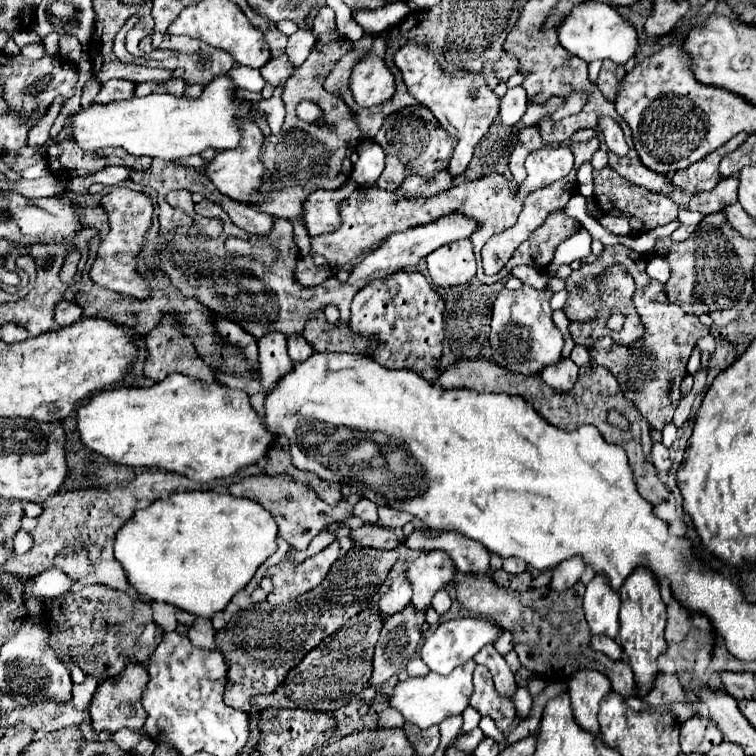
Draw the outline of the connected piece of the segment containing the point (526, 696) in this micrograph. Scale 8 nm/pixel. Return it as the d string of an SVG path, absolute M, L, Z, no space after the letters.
M517 688L515 696L513 696L513 704L515 704L515 710L519 716L527 716L531 706L533 706L533 698L531 694L527 692L527 688Z

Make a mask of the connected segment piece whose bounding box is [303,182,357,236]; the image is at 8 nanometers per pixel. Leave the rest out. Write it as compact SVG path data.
M347 182L337 190L315 190L305 200L303 220L309 236L321 236L341 226L341 202L357 188L355 182Z

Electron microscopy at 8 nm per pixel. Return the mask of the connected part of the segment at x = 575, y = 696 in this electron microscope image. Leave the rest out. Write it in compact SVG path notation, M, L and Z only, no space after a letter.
M579 670L569 680L569 696L571 696L571 708L577 724L591 732L599 732L597 722L597 710L601 698L611 690L609 678L599 670Z

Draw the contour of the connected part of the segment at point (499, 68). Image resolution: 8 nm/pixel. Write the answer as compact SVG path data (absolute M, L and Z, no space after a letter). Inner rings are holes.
M505 54L493 68L495 68L495 72L499 74L501 80L507 80L509 74L517 72L517 58L509 58L509 54Z

